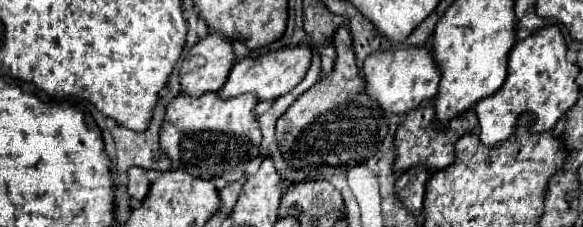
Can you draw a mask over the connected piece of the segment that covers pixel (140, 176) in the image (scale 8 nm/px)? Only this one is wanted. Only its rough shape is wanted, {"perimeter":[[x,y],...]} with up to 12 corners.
{"perimeter":[[144,168],[128,170],[128,194],[142,202],[150,180]]}

